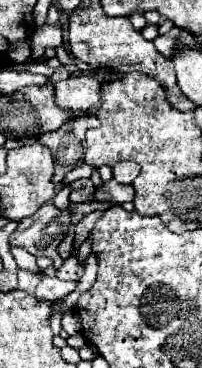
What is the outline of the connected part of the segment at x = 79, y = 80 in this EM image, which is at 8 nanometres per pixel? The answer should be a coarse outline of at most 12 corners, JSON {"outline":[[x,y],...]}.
{"outline":[[94,75],[56,83],[56,103],[74,113],[100,105],[102,83]]}

